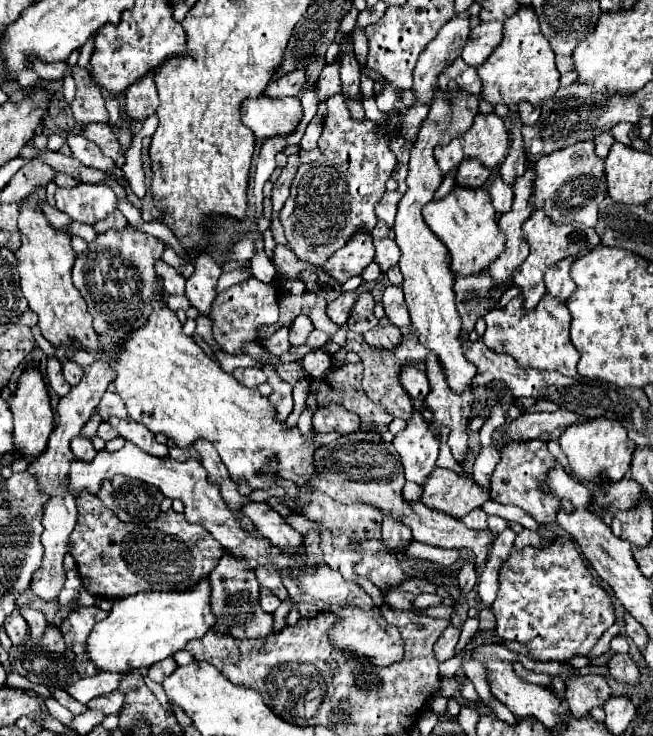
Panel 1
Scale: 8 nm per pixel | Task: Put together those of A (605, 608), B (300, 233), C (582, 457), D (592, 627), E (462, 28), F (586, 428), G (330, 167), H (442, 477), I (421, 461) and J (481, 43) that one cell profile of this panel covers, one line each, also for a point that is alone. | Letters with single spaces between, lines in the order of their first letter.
A D
B G
C F
E
H
I
J

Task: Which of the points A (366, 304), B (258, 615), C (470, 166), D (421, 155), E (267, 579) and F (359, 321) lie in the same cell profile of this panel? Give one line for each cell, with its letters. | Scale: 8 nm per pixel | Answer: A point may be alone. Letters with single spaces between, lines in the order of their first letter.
A F
B
C
D
E

